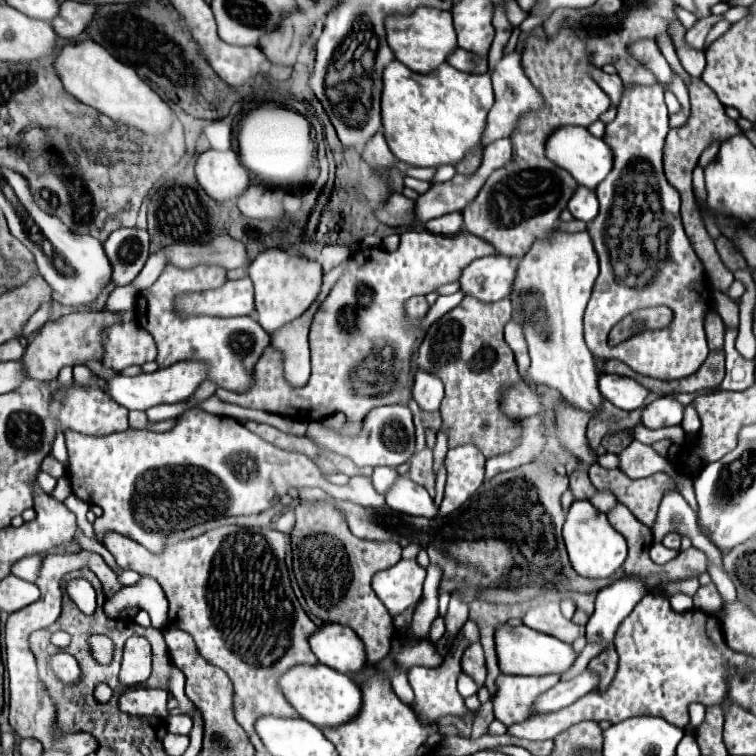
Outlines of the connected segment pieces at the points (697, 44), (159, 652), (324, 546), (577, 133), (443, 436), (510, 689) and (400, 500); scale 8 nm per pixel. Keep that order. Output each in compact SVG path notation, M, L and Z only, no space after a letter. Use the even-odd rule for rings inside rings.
M698 20L698 22L686 32L686 42L688 42L692 48L702 50L702 48L704 48L704 38L706 38L706 34L708 34L710 28L712 28L712 22L710 22L710 20Z
M138 626L136 636L144 636L150 642L152 649L152 674L140 686L144 686L144 688L164 688L169 691L171 662L162 632L156 630L156 628Z
M326 500L300 502L296 508L296 524L290 532L294 576L306 598L306 604L316 616L316 624L334 622L350 626L366 646L368 664L374 664L390 654L392 614L374 594L370 580L378 570L394 566L402 558L402 546L386 540L364 540L350 532L344 512Z
M580 126L558 128L546 142L546 156L554 160L554 164L558 164L560 168L566 168L578 180L580 186L586 186L590 190L594 190L610 174L614 160L610 146L602 138L592 136L586 128Z
M440 429L439 433L437 432L437 440L436 445L433 450L433 470L434 473L437 475L439 472L439 469L441 467L441 464L443 463L447 451L448 451L448 438L445 430Z
M500 676L496 680L498 692L494 698L494 716L506 726L522 722L532 716L536 696L552 688L560 676Z
M398 476L392 488L386 492L386 504L396 512L410 516L434 518L438 514L438 508L434 506L434 500L426 492L426 488L404 476Z

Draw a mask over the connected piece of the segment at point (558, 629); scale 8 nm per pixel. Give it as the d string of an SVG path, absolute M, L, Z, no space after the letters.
M552 600L552 602L546 602L546 604L530 608L524 614L522 622L526 626L534 628L534 630L540 630L544 634L556 636L556 638L560 638L560 640L564 640L568 644L572 644L580 634L584 634L584 626L578 626L572 620L562 616L558 600Z

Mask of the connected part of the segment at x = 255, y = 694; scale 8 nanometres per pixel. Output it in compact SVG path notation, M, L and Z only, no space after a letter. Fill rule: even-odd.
M220 526L196 538L170 544L158 554L148 552L144 546L118 532L104 532L102 542L114 556L118 568L134 570L138 574L152 576L158 580L170 602L168 622L174 622L174 626L188 632L194 638L198 652L204 656L204 660L216 668L222 668L228 674L228 678L234 684L236 720L246 730L250 742L258 752L264 752L264 744L260 744L260 736L256 736L254 730L254 724L260 716L270 714L278 718L298 718L298 712L292 708L292 704L288 704L288 700L284 700L284 694L280 692L278 678L282 676L282 672L288 672L288 668L300 664L318 664L308 644L308 636L316 632L316 624L308 618L308 614L302 610L300 602L292 592L284 562L286 542L286 534L258 526Z

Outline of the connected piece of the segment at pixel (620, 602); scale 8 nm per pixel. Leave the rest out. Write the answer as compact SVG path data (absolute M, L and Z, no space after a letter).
M622 576L602 588L596 598L596 610L586 624L586 638L590 642L606 640L608 648L612 648L616 628L644 596L646 586L640 582L640 576Z

